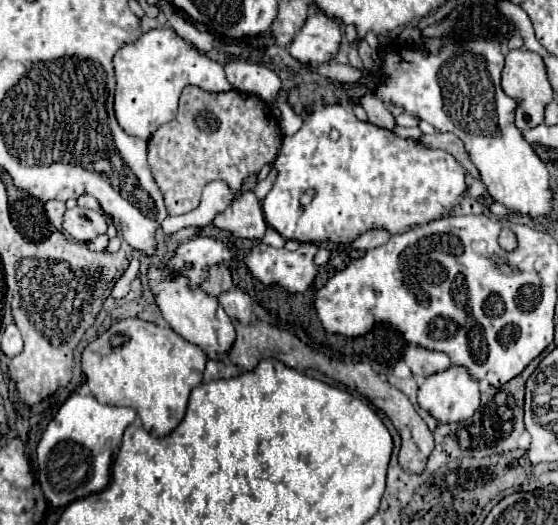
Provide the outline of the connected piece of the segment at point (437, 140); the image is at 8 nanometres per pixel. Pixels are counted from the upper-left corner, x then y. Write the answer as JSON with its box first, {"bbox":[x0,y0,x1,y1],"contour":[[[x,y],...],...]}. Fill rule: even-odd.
{"bbox":[420,132,478,176],"contour":[[[444,132],[444,134],[432,134],[432,136],[422,136],[420,140],[424,146],[432,146],[432,148],[440,148],[440,150],[446,150],[448,154],[452,154],[460,164],[462,168],[466,170],[466,176],[478,176],[478,170],[474,168],[474,164],[470,162],[464,146],[462,146],[462,140],[452,134],[452,132]]]}

